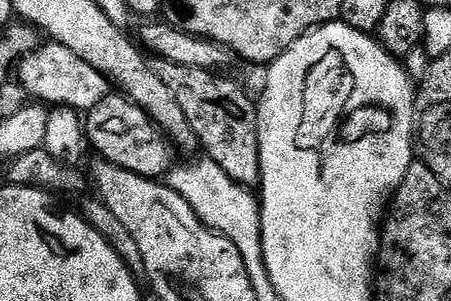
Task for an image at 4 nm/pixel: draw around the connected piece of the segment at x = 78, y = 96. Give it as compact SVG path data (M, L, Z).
M55 42L41 43L25 60L18 65L18 82L27 90L33 101L45 106L74 108L81 114L87 114L102 98L110 95L110 81L90 62L82 62L74 50Z

